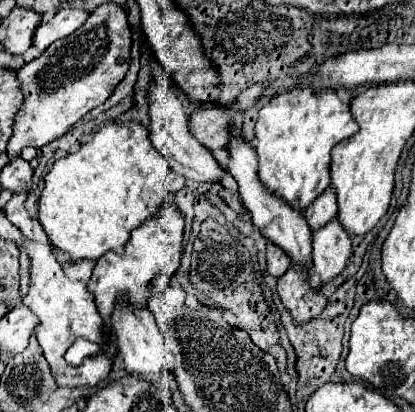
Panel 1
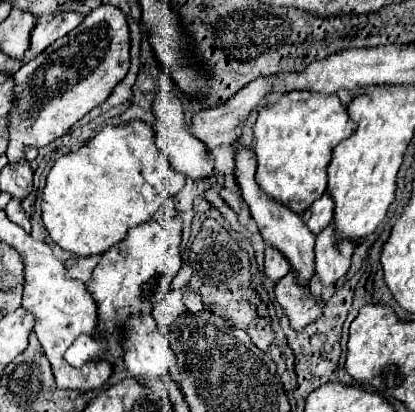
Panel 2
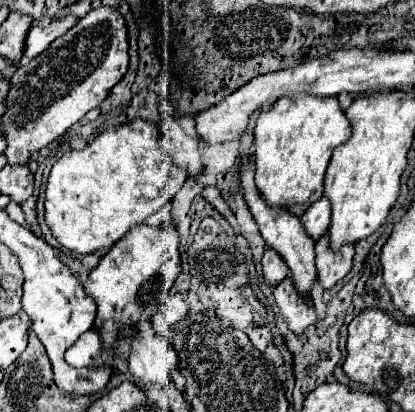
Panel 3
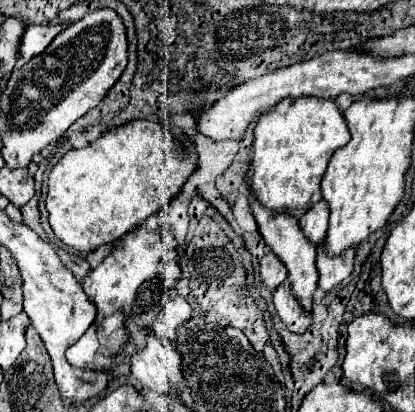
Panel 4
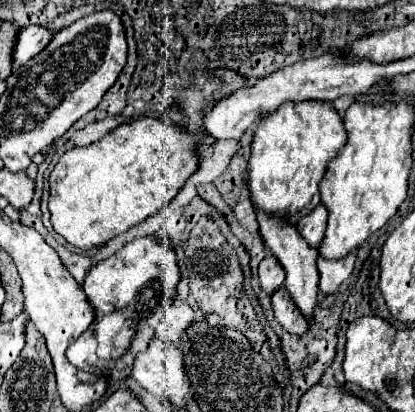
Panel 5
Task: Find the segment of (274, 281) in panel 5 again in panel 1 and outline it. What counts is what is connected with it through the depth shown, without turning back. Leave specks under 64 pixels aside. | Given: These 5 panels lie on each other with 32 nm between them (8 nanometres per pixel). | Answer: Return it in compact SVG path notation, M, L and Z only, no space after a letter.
M268 242L268 246L266 246L266 272L272 278L280 278L280 276L284 276L284 272L288 272L290 266L292 266L292 262L288 260L288 256L284 256L284 252L280 248L276 248L274 244Z

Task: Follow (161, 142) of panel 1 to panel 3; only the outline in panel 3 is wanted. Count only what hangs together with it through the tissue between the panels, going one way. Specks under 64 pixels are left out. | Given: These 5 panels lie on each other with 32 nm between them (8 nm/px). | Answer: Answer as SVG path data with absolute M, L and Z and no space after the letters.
M162 102L160 112L162 112L160 126L162 126L164 148L174 156L176 164L186 168L190 176L196 176L202 170L196 138L190 138L188 134L184 134L184 130L176 122L176 108L172 102Z

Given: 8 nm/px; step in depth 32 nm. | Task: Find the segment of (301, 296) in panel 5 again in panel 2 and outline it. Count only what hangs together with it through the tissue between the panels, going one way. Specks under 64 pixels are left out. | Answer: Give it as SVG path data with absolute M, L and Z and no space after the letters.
M238 148L238 152L236 152L236 164L234 164L234 176L238 180L240 194L242 194L244 202L248 204L248 208L252 212L252 218L256 220L264 242L284 254L284 258L288 260L292 272L296 272L298 284L302 288L308 288L310 280L314 276L314 236L304 226L304 222L302 222L302 218L298 214L294 214L292 210L288 210L284 204L268 200L268 196L258 188L258 184L254 180L254 174L256 174L254 154L250 150L246 150L246 148Z

